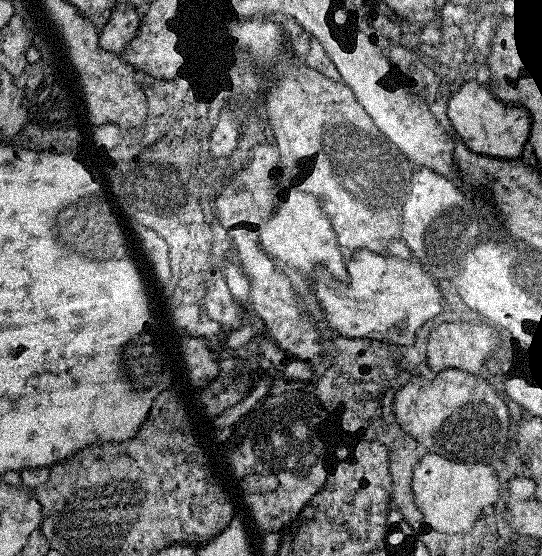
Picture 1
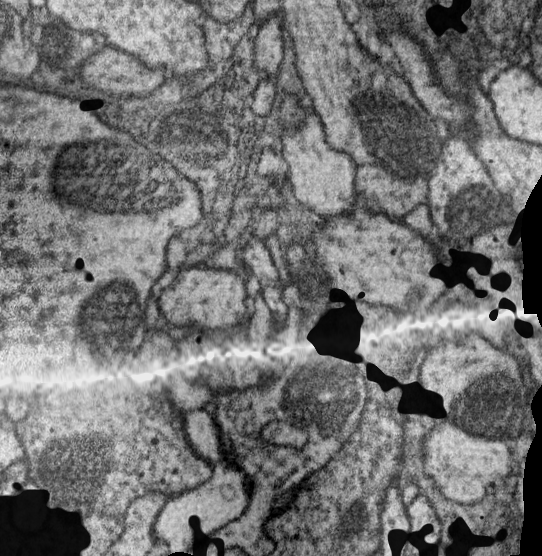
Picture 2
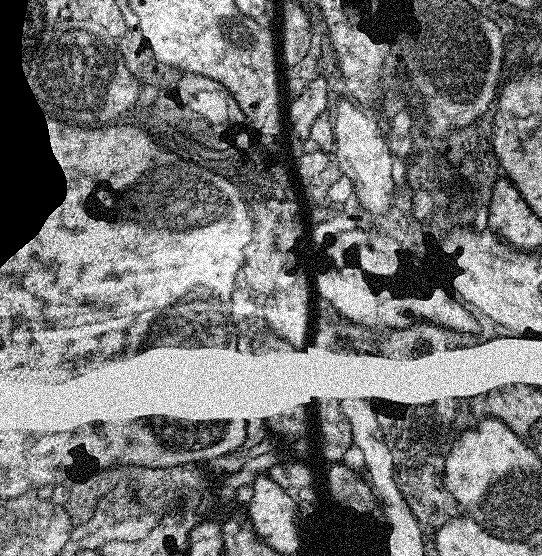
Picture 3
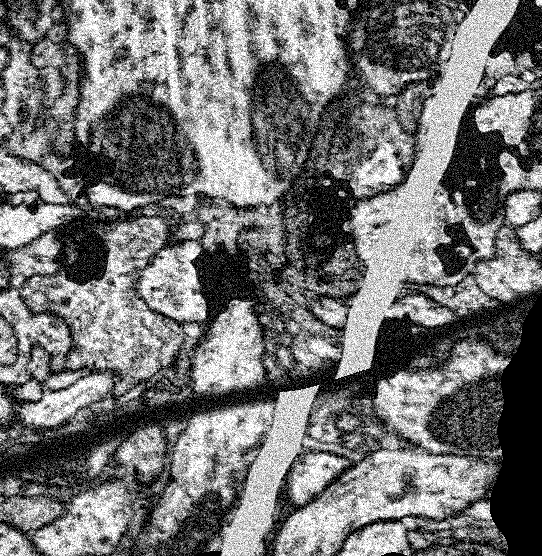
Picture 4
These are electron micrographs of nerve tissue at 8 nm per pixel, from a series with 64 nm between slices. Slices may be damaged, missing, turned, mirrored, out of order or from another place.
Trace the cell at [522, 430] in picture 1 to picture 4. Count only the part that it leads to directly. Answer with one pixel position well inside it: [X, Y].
[28, 515]

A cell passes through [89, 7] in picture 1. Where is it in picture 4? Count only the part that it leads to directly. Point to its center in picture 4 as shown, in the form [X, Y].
[522, 207]

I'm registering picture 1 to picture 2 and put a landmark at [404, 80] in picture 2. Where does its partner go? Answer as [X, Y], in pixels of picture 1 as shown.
[364, 108]

